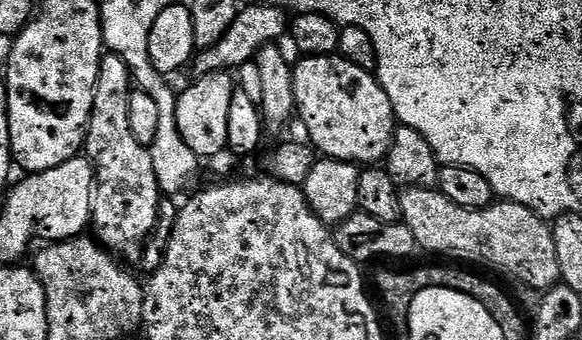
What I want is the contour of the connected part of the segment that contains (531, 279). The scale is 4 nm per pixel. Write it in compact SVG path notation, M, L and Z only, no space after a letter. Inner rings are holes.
M409 187L401 194L401 213L403 224L413 233L416 248L423 250L424 247L435 255L456 255L459 259L476 259L479 263L488 263L493 270L504 271L520 279L536 293L560 286L557 249L553 245L553 233L548 220L542 219L525 205L496 201L485 209L465 209L461 205L453 205L453 201L449 201L449 197L445 197L438 189Z

